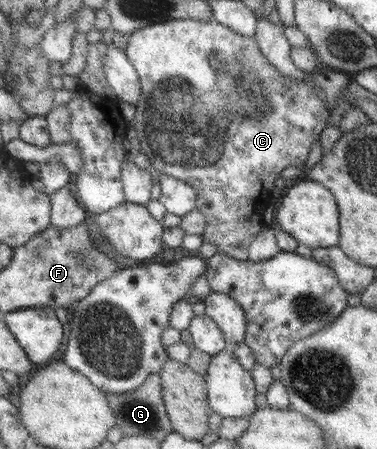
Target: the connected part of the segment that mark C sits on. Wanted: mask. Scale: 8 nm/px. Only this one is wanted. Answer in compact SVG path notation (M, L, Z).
M171 19L155 23L155 25L148 25L131 35L125 52L129 55L130 61L134 63L134 67L137 68L143 85L141 99L135 105L135 118L132 120L132 126L137 131L141 151L149 158L156 171L186 181L198 191L197 208L206 215L207 219L206 231L202 235L204 241L218 245L219 253L234 256L242 261L248 260L249 246L260 231L262 209L264 209L266 201L270 199L274 179L288 165L305 167L306 155L308 155L312 143L319 139L321 131L327 125L329 109L324 107L316 93L312 93L312 88L314 88L312 79L304 77L298 80L280 74L278 69L269 63L264 53L257 47L257 41L254 40L254 37L238 35L236 31L216 20Z

